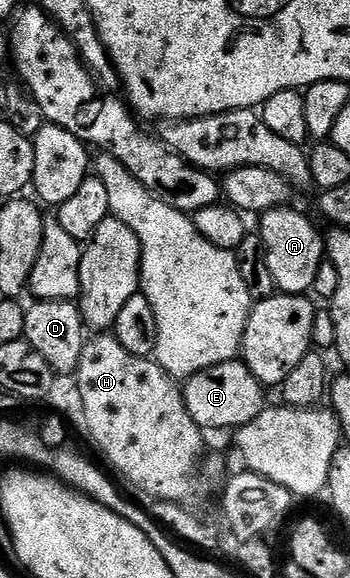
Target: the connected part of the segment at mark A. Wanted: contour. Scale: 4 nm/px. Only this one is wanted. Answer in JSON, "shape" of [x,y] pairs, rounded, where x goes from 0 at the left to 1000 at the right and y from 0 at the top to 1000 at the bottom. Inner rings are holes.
{"shape":[[[834,358],[771,362],[740,377],[734,408],[751,415],[757,427],[757,455],[769,455],[769,476],[780,476],[789,502],[809,510],[877,510],[891,505],[897,483],[906,479],[909,462],[929,450],[929,410],[900,398],[900,389],[866,369],[851,369]]]}

